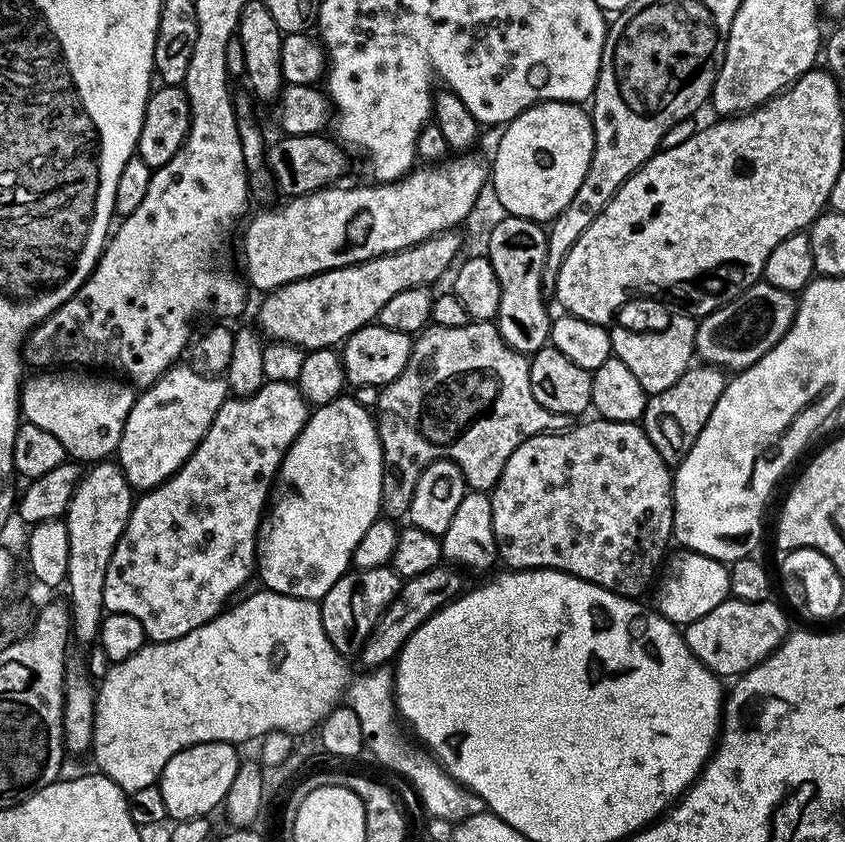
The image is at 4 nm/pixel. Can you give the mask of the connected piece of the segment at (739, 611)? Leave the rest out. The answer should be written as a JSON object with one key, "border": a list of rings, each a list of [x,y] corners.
{"border":[[[722,598],[714,610],[683,625],[684,645],[694,654],[696,664],[705,664],[716,676],[739,678],[765,660],[790,635],[788,616],[774,601],[772,598],[758,602]]]}

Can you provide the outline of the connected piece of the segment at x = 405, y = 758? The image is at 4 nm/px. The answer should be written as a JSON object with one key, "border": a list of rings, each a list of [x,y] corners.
{"border":[[[377,666],[363,673],[352,684],[350,706],[362,722],[362,734],[370,742],[372,756],[380,764],[385,764],[392,772],[405,776],[412,783],[420,804],[432,816],[440,820],[449,820],[455,826],[474,814],[485,811],[486,805],[477,792],[470,792],[463,784],[457,782],[450,773],[445,772],[439,763],[427,751],[419,747],[404,749],[404,736],[400,733],[401,721],[394,703],[394,672],[391,667]]]}

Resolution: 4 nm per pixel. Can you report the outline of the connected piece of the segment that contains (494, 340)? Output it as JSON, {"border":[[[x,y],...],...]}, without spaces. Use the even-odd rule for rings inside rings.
{"border":[[[469,322],[462,326],[428,326],[413,339],[410,362],[394,382],[380,388],[374,409],[376,429],[384,455],[382,512],[393,522],[403,521],[414,498],[414,486],[426,466],[435,460],[452,460],[462,470],[465,485],[474,492],[491,493],[495,488],[506,458],[526,442],[526,438],[543,432],[563,432],[573,427],[571,416],[546,410],[530,386],[529,357],[515,352],[502,338],[492,322]]]}

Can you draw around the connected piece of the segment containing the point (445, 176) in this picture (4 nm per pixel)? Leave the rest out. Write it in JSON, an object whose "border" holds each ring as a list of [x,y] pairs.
{"border":[[[456,154],[451,158],[445,159],[443,162],[433,163],[428,168],[413,167],[411,172],[405,174],[401,180],[391,180],[388,184],[379,182],[367,182],[361,188],[340,188],[341,186],[329,186],[318,189],[316,192],[310,192],[306,196],[291,197],[281,208],[272,208],[269,212],[260,212],[248,225],[245,223],[244,228],[244,268],[243,275],[246,277],[247,283],[252,284],[260,291],[260,294],[267,294],[281,288],[283,284],[289,284],[295,280],[306,280],[310,276],[316,276],[319,272],[328,272],[332,268],[350,268],[364,261],[374,258],[375,256],[385,256],[391,252],[397,252],[403,248],[414,246],[423,240],[429,240],[431,236],[436,236],[439,232],[450,232],[459,229],[460,223],[471,214],[476,208],[476,203],[480,200],[480,191],[486,188],[490,180],[490,168],[487,163],[484,164],[476,156],[468,156],[472,154]]]}

